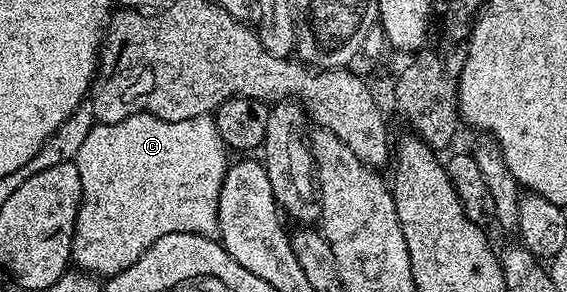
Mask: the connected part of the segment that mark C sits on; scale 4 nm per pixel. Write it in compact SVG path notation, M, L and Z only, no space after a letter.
M134 114L117 124L96 124L89 132L89 136L85 136L85 144L81 144L81 152L77 152L74 161L77 172L81 176L81 192L83 193L79 205L79 215L75 221L75 239L71 245L74 265L80 271L89 274L110 276L129 268L129 264L136 262L153 243L161 240L161 236L169 236L173 232L214 235L219 229L219 197L221 196L221 184L225 180L229 165L227 154L229 155L228 147L224 146L221 132L217 132L217 124L211 114L202 114L196 118L176 122L166 122L155 118L152 114Z

